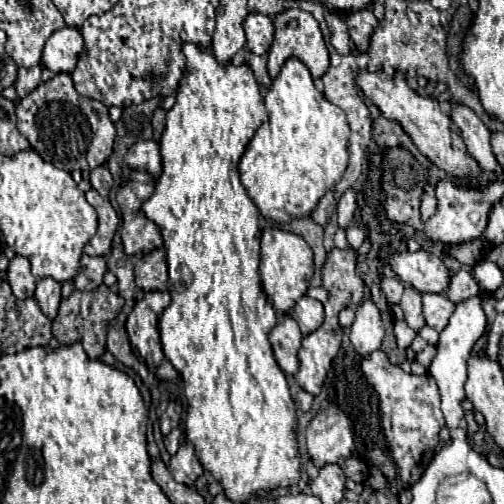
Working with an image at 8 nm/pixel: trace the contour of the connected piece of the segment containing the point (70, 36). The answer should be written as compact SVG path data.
M63 27L55 31L43 51L43 67L51 69L53 73L71 73L77 65L79 53L83 51L83 37L79 29Z

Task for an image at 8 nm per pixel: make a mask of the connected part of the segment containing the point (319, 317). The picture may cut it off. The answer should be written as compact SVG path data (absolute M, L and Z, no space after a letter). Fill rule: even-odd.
M303 295L295 303L293 317L299 323L301 333L309 335L309 333L313 333L323 323L323 305L321 305L321 301L315 301L315 299Z

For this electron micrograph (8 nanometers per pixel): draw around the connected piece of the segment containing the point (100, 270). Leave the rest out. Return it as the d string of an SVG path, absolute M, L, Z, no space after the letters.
M81 257L79 273L75 275L75 287L81 291L93 291L103 283L103 275L107 271L107 263L103 257Z

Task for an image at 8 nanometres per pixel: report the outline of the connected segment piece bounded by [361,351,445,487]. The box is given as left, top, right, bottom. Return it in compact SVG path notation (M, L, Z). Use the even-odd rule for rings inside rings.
M383 351L371 353L371 357L361 363L361 369L379 395L381 427L389 443L391 457L395 459L399 479L403 487L411 487L413 483L417 483L417 479L423 475L425 467L433 459L435 447L439 443L439 431L445 425L437 383L429 373L417 377L405 373L397 365L391 365Z

